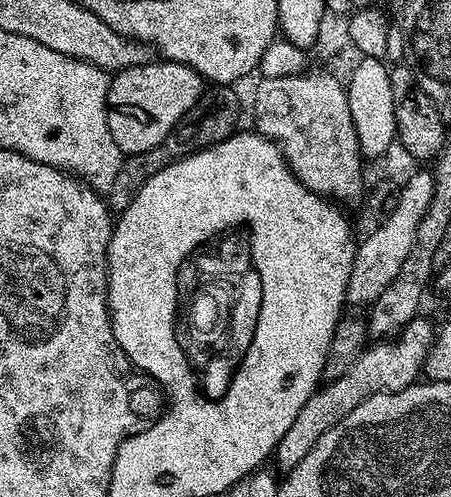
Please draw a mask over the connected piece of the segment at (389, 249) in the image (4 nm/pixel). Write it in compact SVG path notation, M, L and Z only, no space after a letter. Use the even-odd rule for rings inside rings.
M433 171L412 173L402 184L400 202L396 202L396 210L388 214L388 222L384 222L376 230L367 232L361 237L354 253L352 274L348 278L347 305L370 306L395 281L396 274L400 272L400 266L403 265L412 251L412 246L416 243L416 232L419 229L420 220L424 218L425 211L428 210L429 203L432 202L433 188Z

